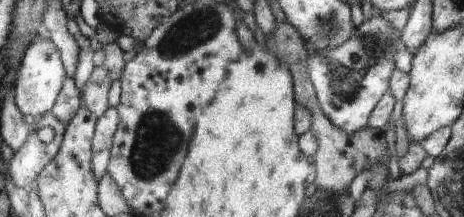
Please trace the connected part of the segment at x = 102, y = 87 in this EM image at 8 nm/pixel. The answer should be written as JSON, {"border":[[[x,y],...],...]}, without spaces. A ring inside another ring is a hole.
{"border":[[[105,65],[93,67],[91,76],[82,88],[82,104],[85,105],[96,117],[103,116],[110,107],[108,103],[108,92],[112,80]]]}

